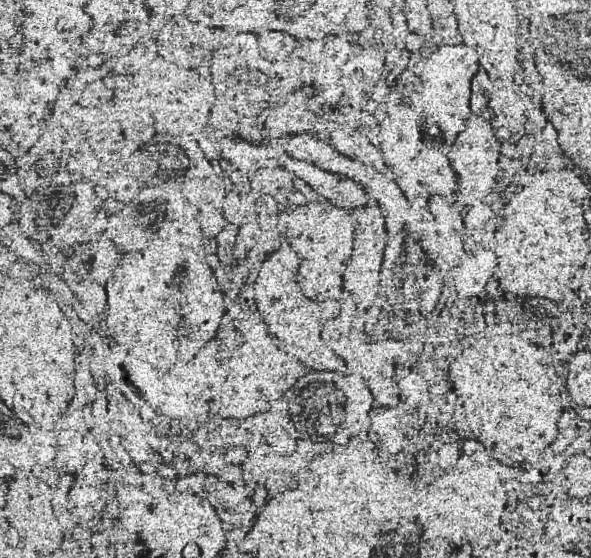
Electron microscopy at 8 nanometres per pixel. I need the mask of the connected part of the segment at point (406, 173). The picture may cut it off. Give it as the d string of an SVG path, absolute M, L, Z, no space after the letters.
M440 44L430 56L410 62L400 80L404 94L388 94L384 100L388 118L378 128L378 152L404 198L422 218L430 218L430 196L448 200L458 190L458 176L448 160L448 148L464 118L472 114L470 82L478 66L476 50L466 44Z

